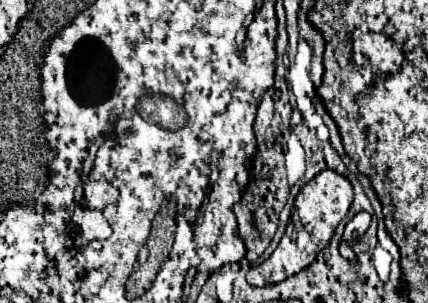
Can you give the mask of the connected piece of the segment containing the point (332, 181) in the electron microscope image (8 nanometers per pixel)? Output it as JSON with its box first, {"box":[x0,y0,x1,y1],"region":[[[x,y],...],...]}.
{"box":[246,170,352,286],"region":[[[322,170],[316,178],[312,178],[296,196],[294,210],[298,218],[302,218],[302,230],[296,232],[294,224],[288,226],[286,234],[282,236],[278,248],[272,252],[268,260],[264,260],[260,266],[252,266],[246,274],[246,280],[250,286],[272,286],[276,282],[286,280],[288,276],[298,274],[302,268],[310,266],[316,256],[328,246],[336,226],[340,220],[348,214],[348,208],[352,204],[352,186],[350,182],[336,174],[334,170]]]}

